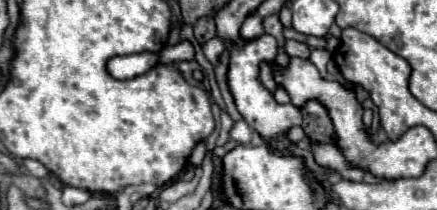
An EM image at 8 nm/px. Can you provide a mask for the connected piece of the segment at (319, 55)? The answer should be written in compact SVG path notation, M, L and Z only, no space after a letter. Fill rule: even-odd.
M325 48L313 49L310 52L309 60L317 67L322 79L328 79L327 64L332 54Z

